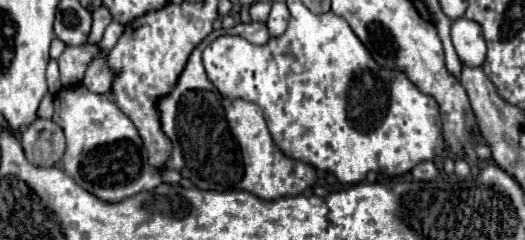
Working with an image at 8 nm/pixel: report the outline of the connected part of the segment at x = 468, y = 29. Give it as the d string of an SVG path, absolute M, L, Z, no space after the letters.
M456 18L452 22L452 44L466 66L482 66L486 58L486 42L480 30L478 22L472 22L468 18Z

